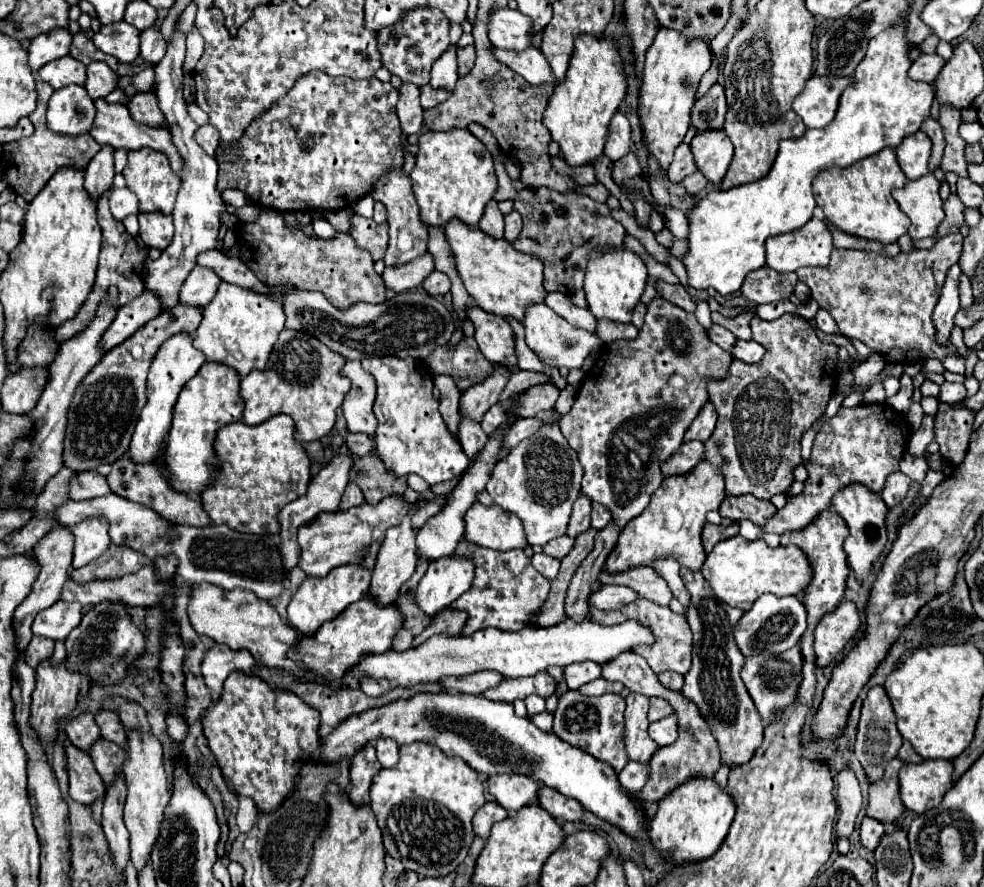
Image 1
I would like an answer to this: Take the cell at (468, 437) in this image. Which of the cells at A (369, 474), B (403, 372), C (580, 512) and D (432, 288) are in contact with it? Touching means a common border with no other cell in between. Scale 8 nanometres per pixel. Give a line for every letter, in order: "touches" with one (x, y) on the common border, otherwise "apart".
A: apart
B: touches (463, 450)
C: apart
D: apart

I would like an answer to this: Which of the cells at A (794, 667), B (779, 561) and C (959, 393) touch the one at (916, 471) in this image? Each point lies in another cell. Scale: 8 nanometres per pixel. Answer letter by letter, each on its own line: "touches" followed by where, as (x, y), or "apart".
A: apart
B: apart
C: apart

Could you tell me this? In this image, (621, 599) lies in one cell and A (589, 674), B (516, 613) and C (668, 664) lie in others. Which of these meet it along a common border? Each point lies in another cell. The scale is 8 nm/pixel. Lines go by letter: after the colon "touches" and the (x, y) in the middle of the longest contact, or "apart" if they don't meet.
A: apart
B: apart
C: touches (613, 609)

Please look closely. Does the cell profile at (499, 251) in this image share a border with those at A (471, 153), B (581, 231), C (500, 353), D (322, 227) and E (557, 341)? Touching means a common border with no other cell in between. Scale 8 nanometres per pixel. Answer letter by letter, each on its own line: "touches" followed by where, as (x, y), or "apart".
A: touches (461, 222)
B: touches (537, 258)
C: touches (489, 312)
D: apart
E: touches (531, 305)

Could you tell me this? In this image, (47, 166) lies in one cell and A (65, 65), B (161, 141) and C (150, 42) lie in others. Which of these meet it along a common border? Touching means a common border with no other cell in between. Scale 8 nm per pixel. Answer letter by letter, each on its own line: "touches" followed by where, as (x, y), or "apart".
A: touches (45, 81)
B: touches (95, 139)
C: apart

